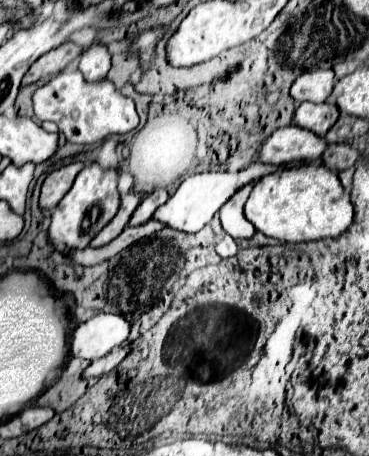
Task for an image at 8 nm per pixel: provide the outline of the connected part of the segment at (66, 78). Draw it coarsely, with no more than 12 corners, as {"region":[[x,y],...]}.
{"region":[[66,67],[32,101],[72,143],[128,133],[134,101]]}

